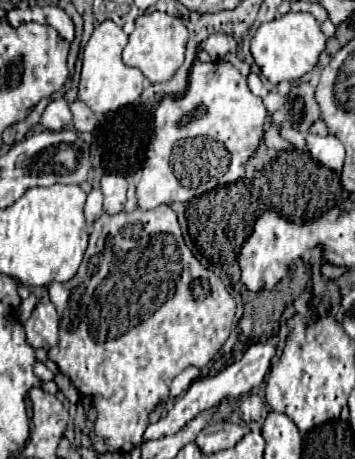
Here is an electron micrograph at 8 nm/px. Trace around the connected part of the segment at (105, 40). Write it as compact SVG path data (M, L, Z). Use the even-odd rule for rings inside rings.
M111 20L97 26L83 48L83 70L79 80L79 100L85 102L95 114L107 114L121 106L135 102L141 96L145 76L137 68L127 68L121 60L121 52L127 44L127 34Z

